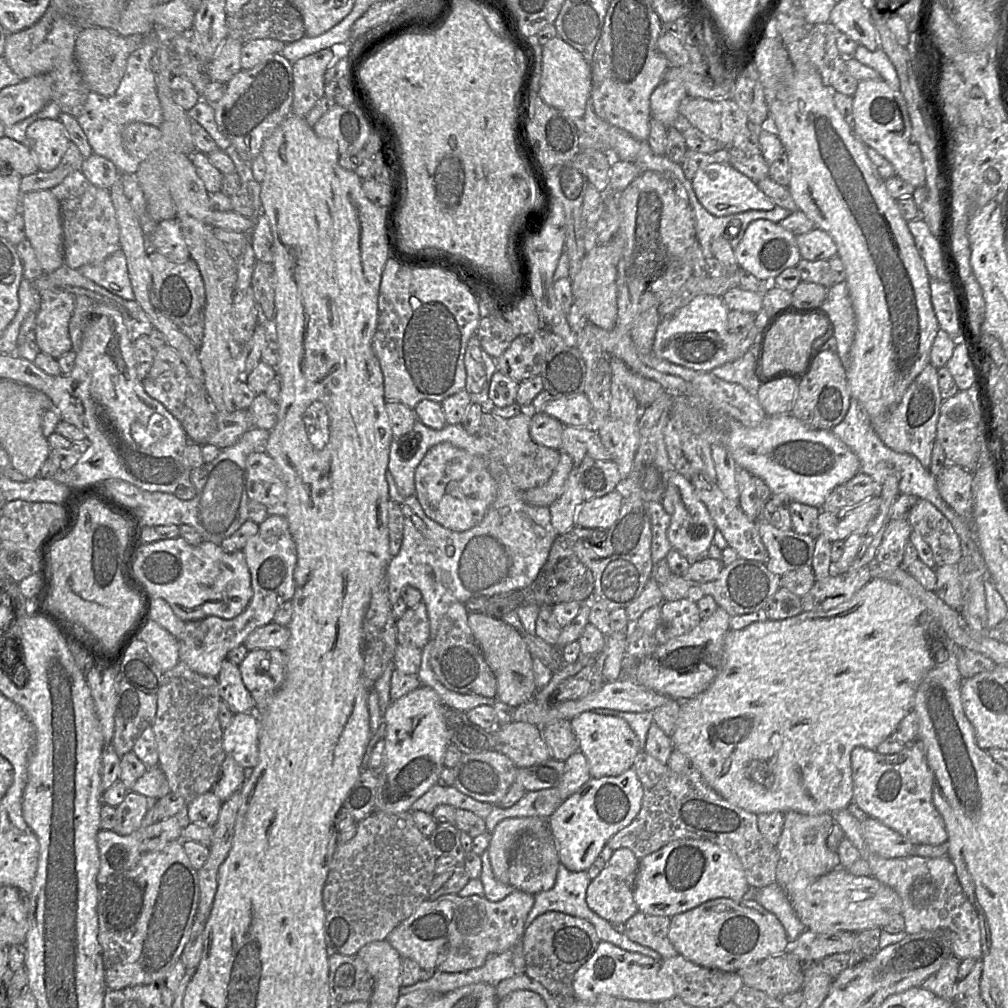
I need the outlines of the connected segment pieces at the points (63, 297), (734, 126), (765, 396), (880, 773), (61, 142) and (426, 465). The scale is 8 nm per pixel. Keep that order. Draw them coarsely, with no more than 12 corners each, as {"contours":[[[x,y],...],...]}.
{"contours":[[[59,289],[39,294],[34,325],[40,352],[72,351],[69,323],[76,297]],[[686,96],[679,113],[724,147],[748,127],[734,100]],[[788,377],[759,386],[767,415],[790,413],[797,383]],[[914,741],[851,753],[852,804],[915,845],[948,840]],[[60,120],[26,129],[39,171],[60,163],[70,143]],[[443,442],[414,476],[426,516],[463,532],[497,496],[484,458]]]}

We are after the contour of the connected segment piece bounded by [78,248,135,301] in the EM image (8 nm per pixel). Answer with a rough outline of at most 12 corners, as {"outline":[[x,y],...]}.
{"outline":[[121,248],[78,269],[125,300],[135,300]]}

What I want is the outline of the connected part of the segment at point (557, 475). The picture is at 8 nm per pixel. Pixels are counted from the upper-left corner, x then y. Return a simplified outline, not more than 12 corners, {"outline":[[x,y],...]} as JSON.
{"outline":[[561,452],[548,481],[524,492],[525,502],[550,507],[561,495],[573,467]]}

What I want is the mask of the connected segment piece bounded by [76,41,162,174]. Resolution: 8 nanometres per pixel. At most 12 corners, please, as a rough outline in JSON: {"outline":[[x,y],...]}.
{"outline":[[161,45],[128,57],[115,94],[90,92],[76,118],[92,152],[121,174],[141,162],[124,149],[123,128],[159,127],[150,66]]}

